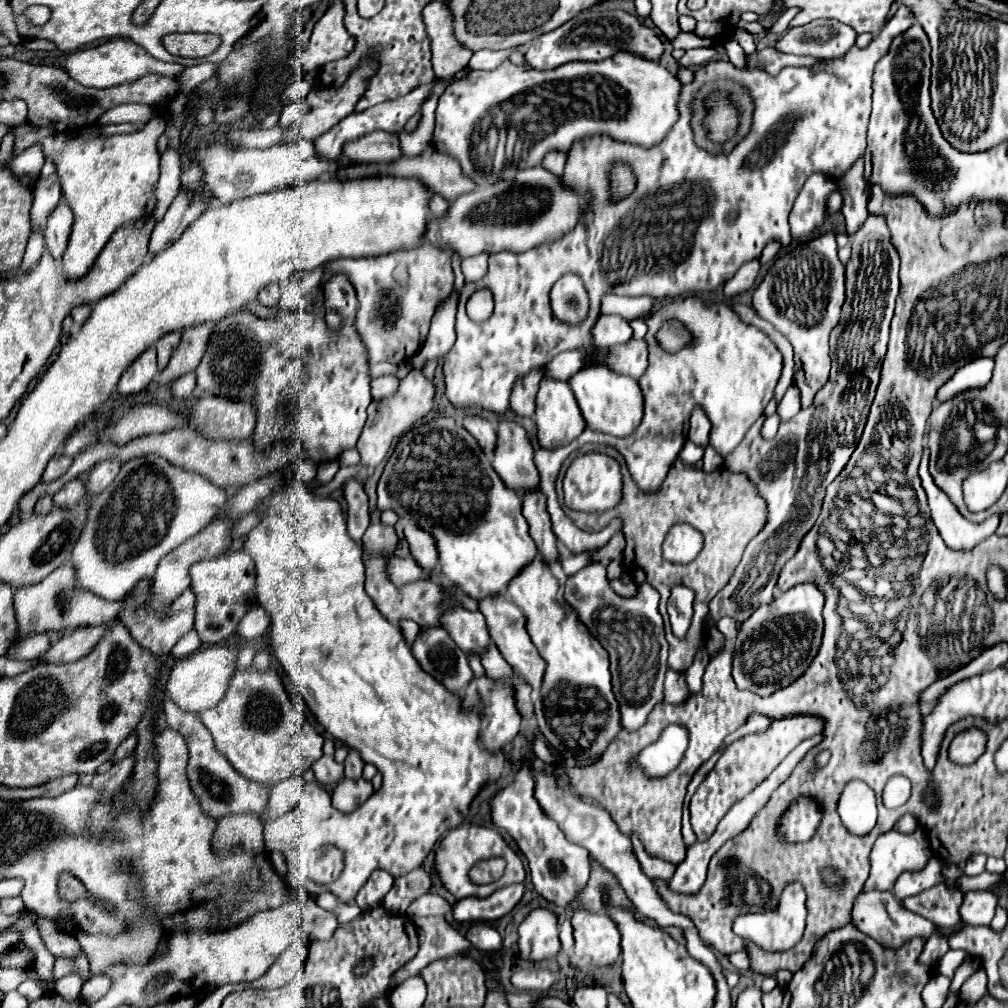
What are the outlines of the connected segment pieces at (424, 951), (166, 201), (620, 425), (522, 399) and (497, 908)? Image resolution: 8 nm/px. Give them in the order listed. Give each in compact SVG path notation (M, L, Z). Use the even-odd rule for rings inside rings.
M428 916L428 918L414 918L416 930L419 936L418 954L394 974L394 980L390 988L402 984L404 980L412 978L414 972L420 972L426 968L432 960L452 956L458 952L464 952L468 948L468 940L462 938L444 916Z
M166 150L160 158L160 180L156 184L154 218L162 220L172 200L180 190L180 156L176 150Z
M592 364L592 366L584 366L580 372L576 372L568 380L568 386L574 392L582 418L590 430L622 438L622 436L630 436L642 420L642 406L644 406L642 392L640 392L638 382L628 376L618 376L604 366Z
M534 368L514 384L514 392L510 394L510 406L518 416L532 416L534 414L534 396L538 392L538 384L544 378L544 370Z
M510 884L488 898L464 898L454 908L454 922L492 922L508 914L524 896L524 884Z

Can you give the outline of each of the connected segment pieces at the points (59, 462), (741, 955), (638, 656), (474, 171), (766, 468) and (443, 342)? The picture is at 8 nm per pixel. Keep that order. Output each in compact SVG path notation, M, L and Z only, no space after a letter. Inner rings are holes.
M54 456L48 466L46 466L46 472L42 476L42 482L54 482L58 480L60 476L66 474L66 470L72 466L72 458L68 456Z
M736 952L732 956L728 956L730 964L738 970L738 972L746 972L748 970L748 954L746 952Z
M588 564L564 582L564 600L576 610L580 622L588 630L592 618L592 636L610 654L612 692L620 706L622 728L626 732L634 732L644 724L648 712L658 702L662 702L662 682L668 670L666 666L668 642L664 638L664 624L658 612L660 596L658 592L654 592L652 586L642 584L634 598L620 598L606 580L608 576L604 564ZM590 582L592 582L592 614L590 614Z
M616 52L602 62L570 62L550 72L530 68L530 64L518 66L504 60L496 70L472 70L466 78L454 80L444 90L436 108L434 148L456 158L464 174L476 184L498 182L522 168L540 166L550 150L568 152L570 144L582 136L610 134L612 138L652 148L678 120L678 92L680 82L672 72L658 62L650 62L632 52Z
M872 264L858 266L860 268L856 268L850 280L846 282L846 300L850 300L850 310L842 314L840 322L830 334L832 370L826 388L822 388L816 394L814 404L810 408L798 412L788 422L780 424L780 430L786 432L778 432L772 438L790 438L790 444L792 438L794 442L798 440L798 444L792 444L796 448L790 450L802 450L804 446L804 458L796 456L798 452L788 452L786 458L752 458L752 466L744 466L746 470L760 470L760 474L748 476L758 484L762 496L768 502L768 522L762 528L762 532L748 544L732 580L710 602L710 616L712 612L718 612L720 618L732 616L738 622L742 622L760 604L772 602L780 568L798 552L798 544L814 528L814 520L820 514L828 484L838 476L838 472L842 472L862 436L870 404L878 386L880 364L886 354L888 328L900 284L898 274L886 274L886 268L882 268L880 272L880 268L874 268Z
M454 290L442 302L442 308L438 308L438 312L434 312L434 320L430 324L428 338L426 338L424 346L420 348L420 352L412 356L414 368L422 368L426 364L426 360L438 360L440 362L444 358L444 354L452 348L452 344L456 340L454 324L456 324L458 296L460 296L460 292Z

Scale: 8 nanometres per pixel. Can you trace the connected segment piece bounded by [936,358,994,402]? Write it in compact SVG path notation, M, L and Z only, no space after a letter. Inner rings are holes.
M976 358L970 364L962 366L946 384L940 386L936 400L946 402L952 396L970 390L970 388L982 388L992 378L994 360L992 358Z

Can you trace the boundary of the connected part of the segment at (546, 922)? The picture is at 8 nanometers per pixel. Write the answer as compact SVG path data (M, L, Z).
M546 908L532 910L518 926L518 936L522 960L542 962L548 958L556 958L560 950L558 920Z

